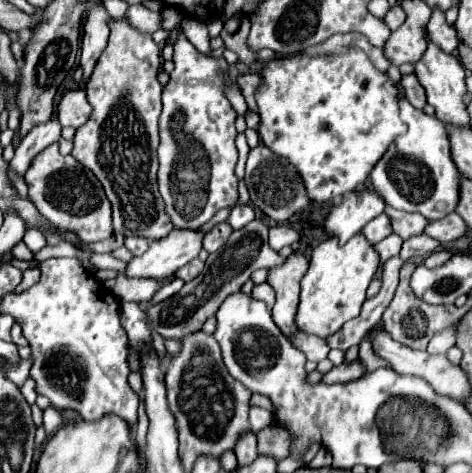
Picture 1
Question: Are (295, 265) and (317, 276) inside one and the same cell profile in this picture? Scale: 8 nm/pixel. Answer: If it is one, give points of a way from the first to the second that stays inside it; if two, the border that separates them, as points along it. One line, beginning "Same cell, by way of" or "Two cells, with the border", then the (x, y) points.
Two cells, with the border (301, 332), (296, 323), (296, 315), (300, 302), (301, 280), (308, 270), (309, 259)

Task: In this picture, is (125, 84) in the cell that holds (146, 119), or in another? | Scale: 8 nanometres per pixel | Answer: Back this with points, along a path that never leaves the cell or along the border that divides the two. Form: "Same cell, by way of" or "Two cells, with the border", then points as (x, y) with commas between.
Same cell, by way of (138, 100)

